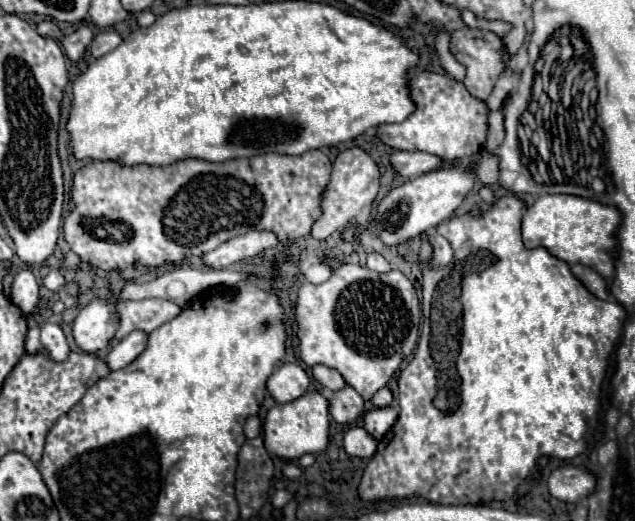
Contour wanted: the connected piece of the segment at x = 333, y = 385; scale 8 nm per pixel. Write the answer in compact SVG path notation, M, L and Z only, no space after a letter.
M317 364L317 366L311 366L311 372L313 372L313 378L315 378L319 384L323 384L325 388L329 388L329 390L341 390L341 388L345 386L343 376L341 376L337 370L329 368L329 366Z

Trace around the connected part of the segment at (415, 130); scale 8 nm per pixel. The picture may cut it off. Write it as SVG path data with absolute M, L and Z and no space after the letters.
M421 72L411 82L411 98L417 110L401 124L381 124L379 138L393 150L423 150L441 156L447 162L477 156L489 132L489 106L481 98L473 98L463 82L453 80L449 74Z

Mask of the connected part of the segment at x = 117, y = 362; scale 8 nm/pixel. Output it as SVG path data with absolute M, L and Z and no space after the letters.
M133 330L129 336L117 342L103 360L109 366L109 370L121 370L145 350L145 344L147 344L147 334L143 330Z

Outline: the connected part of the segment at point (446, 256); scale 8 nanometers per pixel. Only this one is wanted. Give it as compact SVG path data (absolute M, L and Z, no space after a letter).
M431 230L431 232L427 234L427 238L429 238L429 242L431 242L431 244L433 244L433 248L435 248L433 266L435 266L435 268L441 268L441 266L449 264L449 262L453 260L453 250L451 250L449 242L447 242L441 234L437 234L435 230Z

